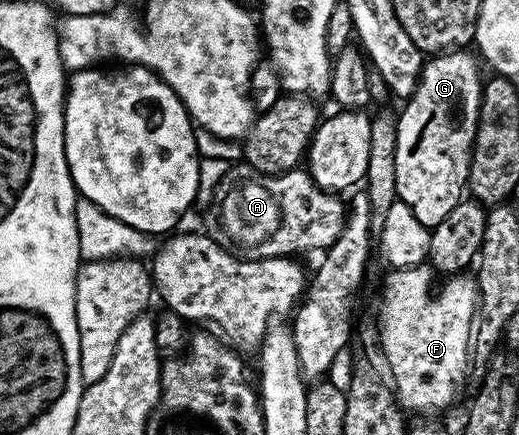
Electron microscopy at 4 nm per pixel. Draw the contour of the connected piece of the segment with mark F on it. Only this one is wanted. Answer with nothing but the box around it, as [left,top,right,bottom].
[379,265,479,416]

